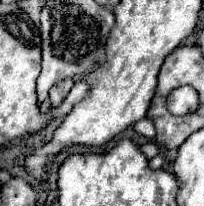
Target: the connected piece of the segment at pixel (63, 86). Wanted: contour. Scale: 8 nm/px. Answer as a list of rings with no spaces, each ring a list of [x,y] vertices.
[[[66,78],[66,80],[56,82],[56,84],[50,88],[50,100],[52,100],[52,106],[60,106],[62,100],[68,96],[68,92],[70,92],[72,86],[74,86],[74,78]]]

